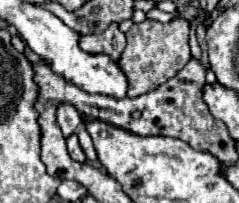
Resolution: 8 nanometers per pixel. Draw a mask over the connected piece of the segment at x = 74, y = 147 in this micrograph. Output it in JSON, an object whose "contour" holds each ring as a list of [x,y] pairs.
{"contour":[[[76,133],[66,139],[66,145],[68,145],[68,153],[70,153],[70,157],[72,157],[74,161],[80,161],[80,163],[86,161],[86,155],[84,155],[80,143],[78,143],[78,135],[76,135]]]}

